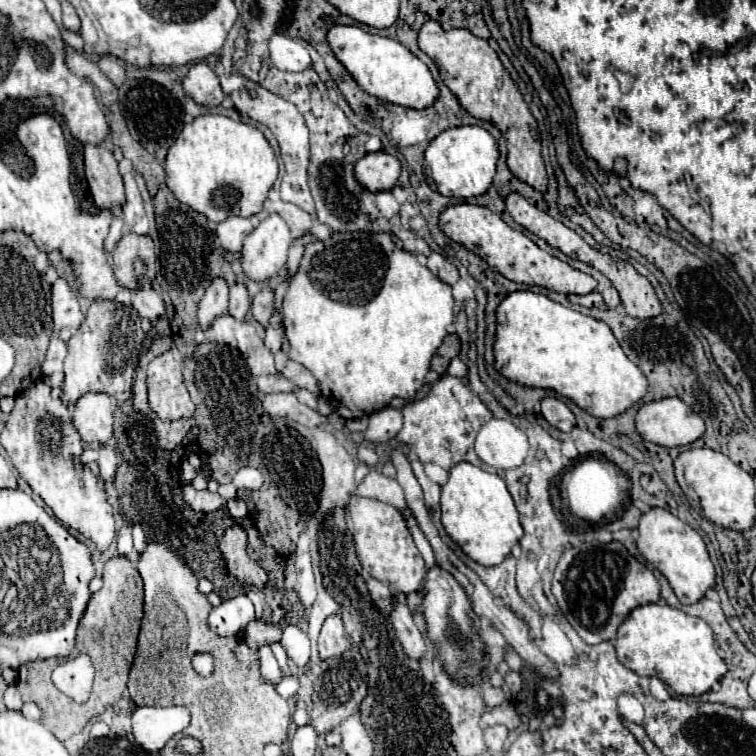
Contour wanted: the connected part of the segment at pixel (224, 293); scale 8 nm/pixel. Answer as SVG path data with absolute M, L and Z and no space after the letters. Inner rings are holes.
M216 278L198 306L198 326L206 330L218 316L224 314L228 314L228 286L220 278Z

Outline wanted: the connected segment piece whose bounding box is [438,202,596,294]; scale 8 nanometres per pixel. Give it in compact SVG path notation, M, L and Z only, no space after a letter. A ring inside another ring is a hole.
M454 204L444 208L438 220L440 230L454 242L462 244L470 252L478 254L482 260L490 264L492 270L500 272L504 278L512 282L522 282L522 284L532 284L532 286L542 286L554 292L564 292L564 294L590 294L596 290L596 280L580 270L574 270L566 262L550 256L548 252L540 250L530 238L526 238L522 232L506 226L506 222L490 212L488 208L482 206L472 206L472 204Z

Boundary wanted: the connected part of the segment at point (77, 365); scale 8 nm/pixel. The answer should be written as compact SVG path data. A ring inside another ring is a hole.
M98 300L90 306L84 324L68 342L68 356L64 360L64 382L62 382L62 404L76 404L88 392L100 394L106 392L118 402L126 402L132 396L132 376L138 364L138 356L144 342L144 332L140 326L122 326L134 324L136 316L132 310L128 314L116 316L116 304L108 300Z

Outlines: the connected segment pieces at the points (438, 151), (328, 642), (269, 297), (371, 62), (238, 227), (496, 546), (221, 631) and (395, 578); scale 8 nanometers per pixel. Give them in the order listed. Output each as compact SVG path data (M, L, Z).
M458 126L440 132L430 140L424 154L426 182L434 192L454 198L472 198L484 194L496 174L498 146L488 130L480 126Z
M338 614L326 618L320 638L318 638L318 652L322 660L328 658L340 658L346 650L350 650L352 644L348 644L346 636L344 636L344 624L342 618Z
M262 288L262 290L254 296L250 312L252 312L254 320L266 328L270 316L274 314L274 292L272 292L270 288Z
M344 24L330 26L326 32L326 40L334 56L344 64L344 68L350 72L356 84L370 96L414 110L422 110L430 106L434 98L438 98L438 86L428 66L420 62L414 54L410 54L410 50L404 48L398 40L368 34L358 26L344 26Z
M230 216L226 220L226 250L240 252L242 250L240 240L244 240L252 230L254 230L254 224L248 218Z
M460 462L450 470L448 482L442 486L442 526L446 534L462 548L462 552L480 566L500 564L522 538L518 510L498 474L490 474L474 464Z
M244 594L222 602L220 606L212 608L212 612L208 614L210 630L218 636L228 636L228 638L242 638L246 626L252 620L254 620L254 606Z
M350 498L350 520L356 552L366 576L388 582L396 594L416 592L424 578L424 560L412 540L404 516L390 504L370 498Z

